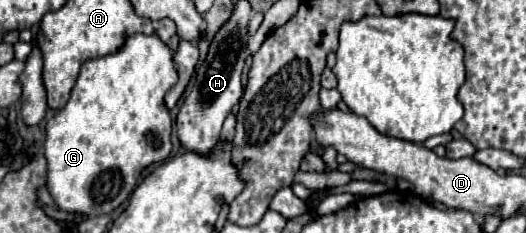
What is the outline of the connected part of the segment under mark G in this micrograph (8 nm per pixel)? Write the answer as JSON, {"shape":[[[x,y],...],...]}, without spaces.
{"shape":[[[134,33],[124,37],[124,45],[104,57],[88,59],[70,101],[46,123],[44,155],[48,161],[48,191],[56,205],[66,213],[84,213],[98,217],[112,213],[120,203],[128,199],[140,179],[140,171],[156,161],[164,161],[170,155],[170,129],[172,119],[164,105],[166,91],[176,83],[178,73],[172,63],[172,51],[160,37]]]}

